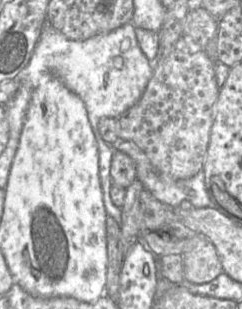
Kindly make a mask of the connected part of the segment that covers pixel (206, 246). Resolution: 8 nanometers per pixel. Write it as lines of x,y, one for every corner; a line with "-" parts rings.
196,235
184,246
182,260
184,278
190,283
208,283
223,273
215,246
203,235

